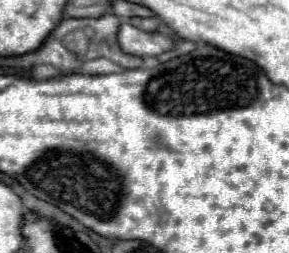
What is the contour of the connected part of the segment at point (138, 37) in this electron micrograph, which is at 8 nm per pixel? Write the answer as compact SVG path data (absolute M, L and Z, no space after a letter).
M123 22L117 32L117 44L125 54L147 58L159 56L173 48L173 40L159 32L143 32L129 22Z

